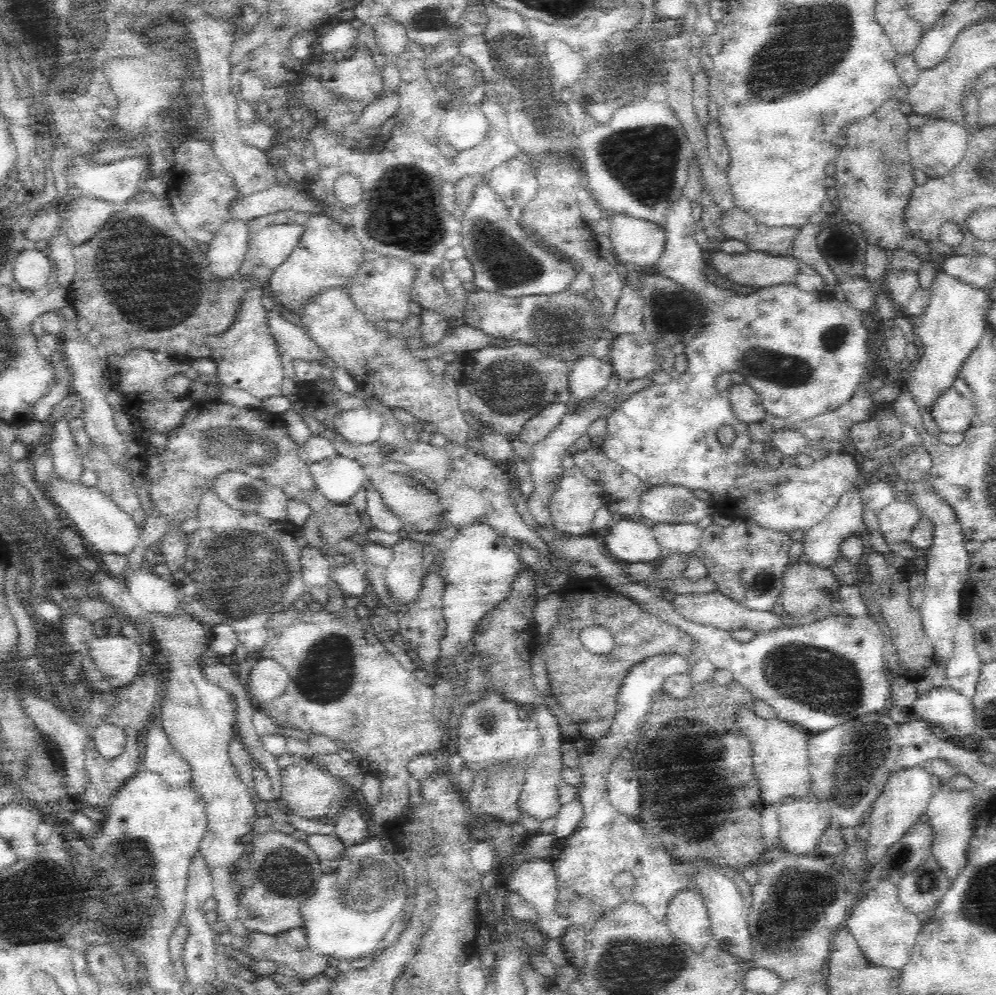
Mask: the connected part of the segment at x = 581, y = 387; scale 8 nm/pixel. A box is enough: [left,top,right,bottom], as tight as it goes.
[570,354,614,404]

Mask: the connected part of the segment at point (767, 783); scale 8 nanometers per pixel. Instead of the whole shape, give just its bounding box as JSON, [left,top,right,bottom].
[736,706,812,804]

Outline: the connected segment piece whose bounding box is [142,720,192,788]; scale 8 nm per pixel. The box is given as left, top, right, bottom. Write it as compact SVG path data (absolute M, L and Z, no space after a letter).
M150 722L146 726L146 754L142 768L148 772L160 774L170 786L188 786L190 782L190 766L186 760L170 746L170 740L166 736L166 730L160 726L160 722Z

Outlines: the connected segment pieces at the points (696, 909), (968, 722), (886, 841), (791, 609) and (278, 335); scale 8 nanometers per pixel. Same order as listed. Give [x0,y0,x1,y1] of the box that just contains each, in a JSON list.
[[668,890,712,952],[910,688,976,736],[866,766,942,868],[778,562,842,618],[268,312,326,366]]

